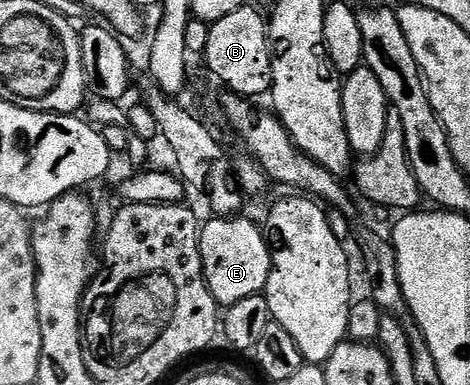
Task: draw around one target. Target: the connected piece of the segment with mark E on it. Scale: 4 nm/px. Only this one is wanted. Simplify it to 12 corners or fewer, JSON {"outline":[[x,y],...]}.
{"outline":[[211,216],[199,247],[226,308],[263,294],[271,247],[244,216]]}

